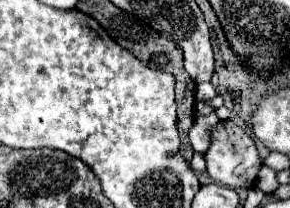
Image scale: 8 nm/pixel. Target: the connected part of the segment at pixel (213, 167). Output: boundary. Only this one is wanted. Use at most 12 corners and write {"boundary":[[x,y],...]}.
{"boundary":[[230,119],[212,129],[206,171],[230,189],[252,187],[254,139]]}

